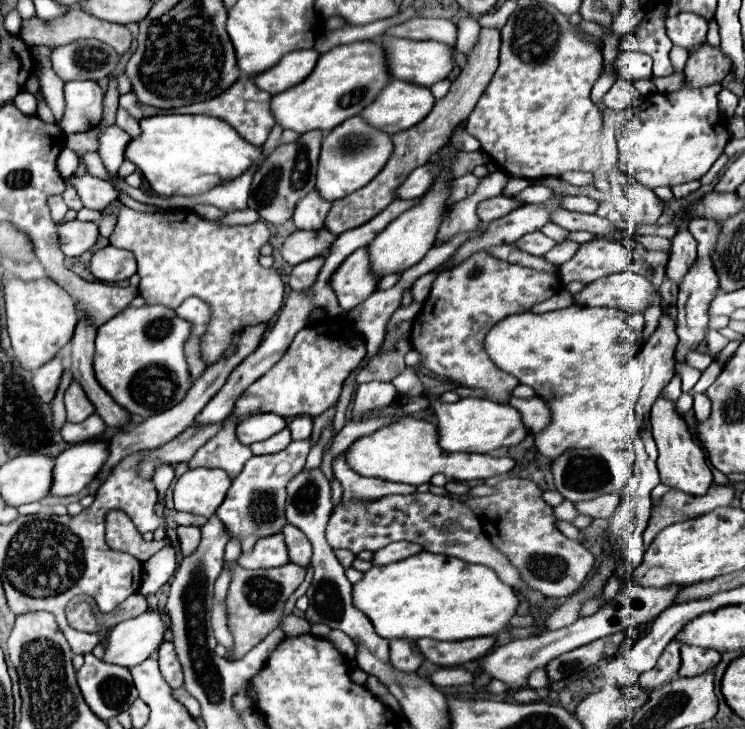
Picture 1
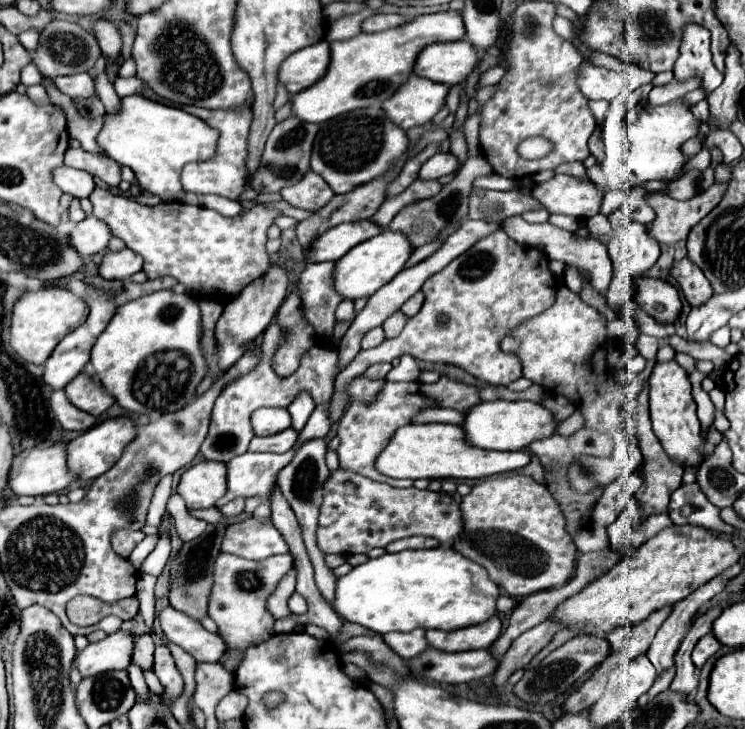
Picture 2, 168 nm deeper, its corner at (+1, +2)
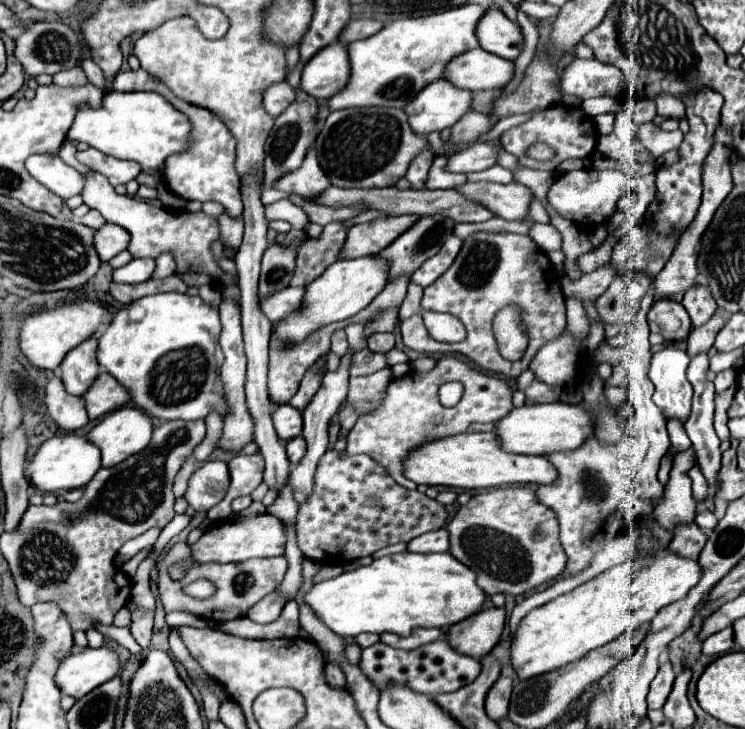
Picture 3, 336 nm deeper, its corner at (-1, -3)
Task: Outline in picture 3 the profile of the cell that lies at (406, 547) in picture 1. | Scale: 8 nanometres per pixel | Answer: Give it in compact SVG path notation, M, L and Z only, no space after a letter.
M432 531L422 537L416 537L408 543L408 551L412 553L442 553L448 551L448 531Z

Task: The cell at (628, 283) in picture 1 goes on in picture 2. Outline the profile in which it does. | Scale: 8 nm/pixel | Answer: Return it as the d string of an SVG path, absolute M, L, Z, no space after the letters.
M642 278L636 284L638 306L660 324L676 324L682 312L678 290L666 280Z

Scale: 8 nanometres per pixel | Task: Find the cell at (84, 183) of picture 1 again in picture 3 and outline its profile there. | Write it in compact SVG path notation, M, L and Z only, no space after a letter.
M32 155L26 161L28 173L46 185L52 193L60 195L62 199L70 199L80 195L84 189L84 177L70 165L66 165L60 157L52 155Z

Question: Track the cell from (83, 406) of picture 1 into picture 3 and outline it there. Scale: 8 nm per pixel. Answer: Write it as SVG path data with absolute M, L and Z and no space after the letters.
M100 373L90 385L90 389L82 395L82 399L86 403L88 417L98 419L124 407L130 401L130 395L128 391L124 391L124 387L120 387L120 383L116 383L112 375Z

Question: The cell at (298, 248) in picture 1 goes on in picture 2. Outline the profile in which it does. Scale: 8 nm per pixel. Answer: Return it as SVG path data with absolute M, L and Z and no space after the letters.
M358 220L350 224L340 224L334 230L328 230L318 238L318 242L312 244L314 250L310 250L312 262L326 262L326 260L340 260L350 248L360 244L362 240L368 240L372 236L378 236L384 228L374 226L370 220Z

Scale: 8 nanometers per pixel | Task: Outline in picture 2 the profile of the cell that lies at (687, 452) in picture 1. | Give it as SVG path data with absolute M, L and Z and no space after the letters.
M676 360L654 364L650 374L650 420L654 434L660 438L672 460L678 460L682 468L694 466L700 460L700 420L692 398L692 384L688 380L688 372Z

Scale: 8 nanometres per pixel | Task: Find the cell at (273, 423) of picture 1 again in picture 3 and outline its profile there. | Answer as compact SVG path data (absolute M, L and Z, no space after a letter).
M278 405L272 411L272 423L280 439L294 439L302 433L302 413L290 405Z

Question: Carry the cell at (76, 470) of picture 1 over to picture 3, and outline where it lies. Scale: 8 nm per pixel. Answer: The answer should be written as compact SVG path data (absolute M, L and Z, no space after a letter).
M122 407L100 421L86 439L102 451L102 467L114 467L140 453L152 437L152 421L136 407Z

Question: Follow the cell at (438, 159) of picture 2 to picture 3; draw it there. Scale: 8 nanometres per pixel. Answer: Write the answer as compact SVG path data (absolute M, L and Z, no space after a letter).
M486 141L450 155L444 169L450 173L472 173L472 171L488 169L494 163L496 163L496 149Z

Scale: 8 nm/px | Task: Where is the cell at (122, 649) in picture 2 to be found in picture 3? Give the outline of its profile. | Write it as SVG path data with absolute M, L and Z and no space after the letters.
M86 647L84 651L72 653L68 659L64 659L56 673L56 683L62 693L80 699L118 673L120 657L114 649Z

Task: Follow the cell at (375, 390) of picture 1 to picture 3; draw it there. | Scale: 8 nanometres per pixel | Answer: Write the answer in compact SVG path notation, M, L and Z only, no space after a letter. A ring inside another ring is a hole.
M454 357L440 359L438 365L426 375L418 375L414 371L410 373L412 375L398 377L388 385L388 395L382 407L358 417L356 425L352 427L346 439L346 455L368 455L378 465L382 465L398 485L406 489L416 489L416 483L408 481L402 475L404 455L420 443L464 433L470 423L496 423L512 409L512 391L502 379L484 375L472 369L468 363L462 363ZM446 381L460 381L464 385L464 395L460 403L454 407L444 407L438 401L438 387Z

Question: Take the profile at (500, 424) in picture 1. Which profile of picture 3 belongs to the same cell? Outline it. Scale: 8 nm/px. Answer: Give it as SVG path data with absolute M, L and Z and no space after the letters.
M544 403L544 405L522 405L512 409L504 419L496 423L496 437L506 453L522 455L548 455L552 451L570 451L578 447L588 435L594 433L590 415L578 405L566 403Z

